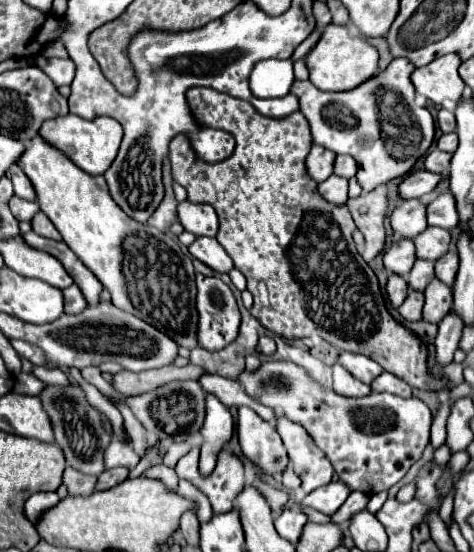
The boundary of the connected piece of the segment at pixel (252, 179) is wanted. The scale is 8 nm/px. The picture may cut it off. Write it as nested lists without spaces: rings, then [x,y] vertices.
[[[191,88],[187,92],[187,100],[199,124],[221,128],[233,134],[237,148],[227,160],[205,164],[195,158],[187,138],[177,136],[169,146],[173,180],[187,190],[191,202],[205,202],[215,208],[219,216],[217,240],[233,258],[235,268],[243,272],[247,278],[247,290],[253,294],[251,316],[281,338],[293,340],[317,334],[341,350],[369,356],[383,370],[399,376],[413,388],[441,390],[445,382],[435,380],[427,372],[425,344],[391,318],[385,298],[379,290],[377,276],[355,250],[355,242],[351,238],[355,222],[347,206],[335,206],[321,200],[321,196],[315,192],[317,184],[305,174],[305,156],[313,146],[305,116],[301,112],[285,118],[261,116],[249,102],[231,98],[229,94],[219,94],[217,90],[209,88]]]

